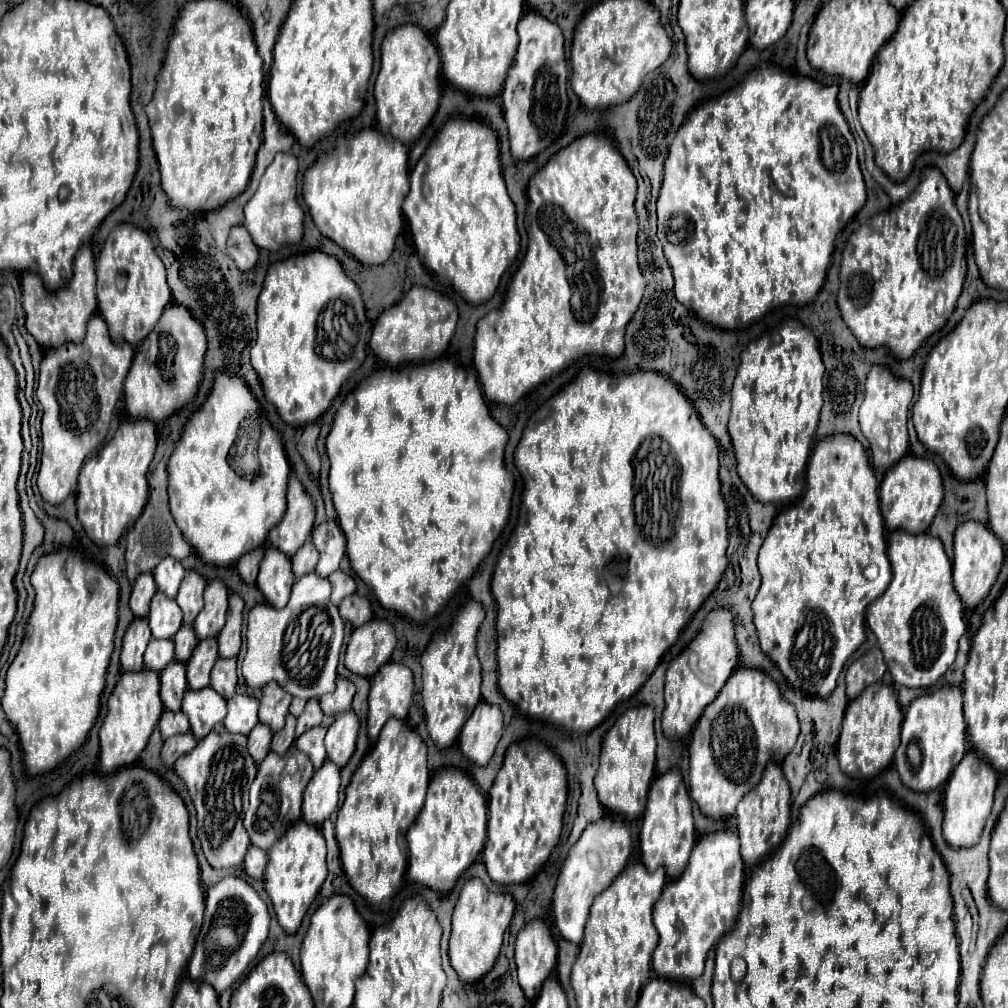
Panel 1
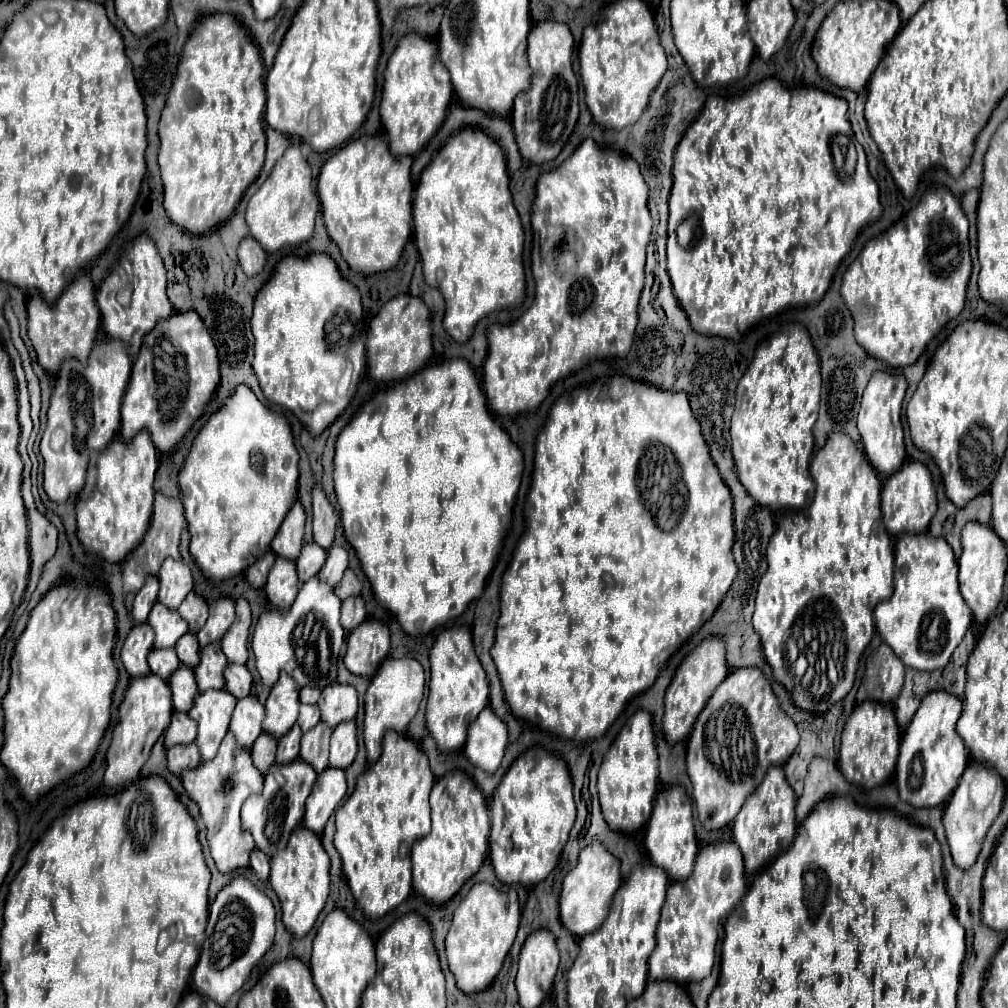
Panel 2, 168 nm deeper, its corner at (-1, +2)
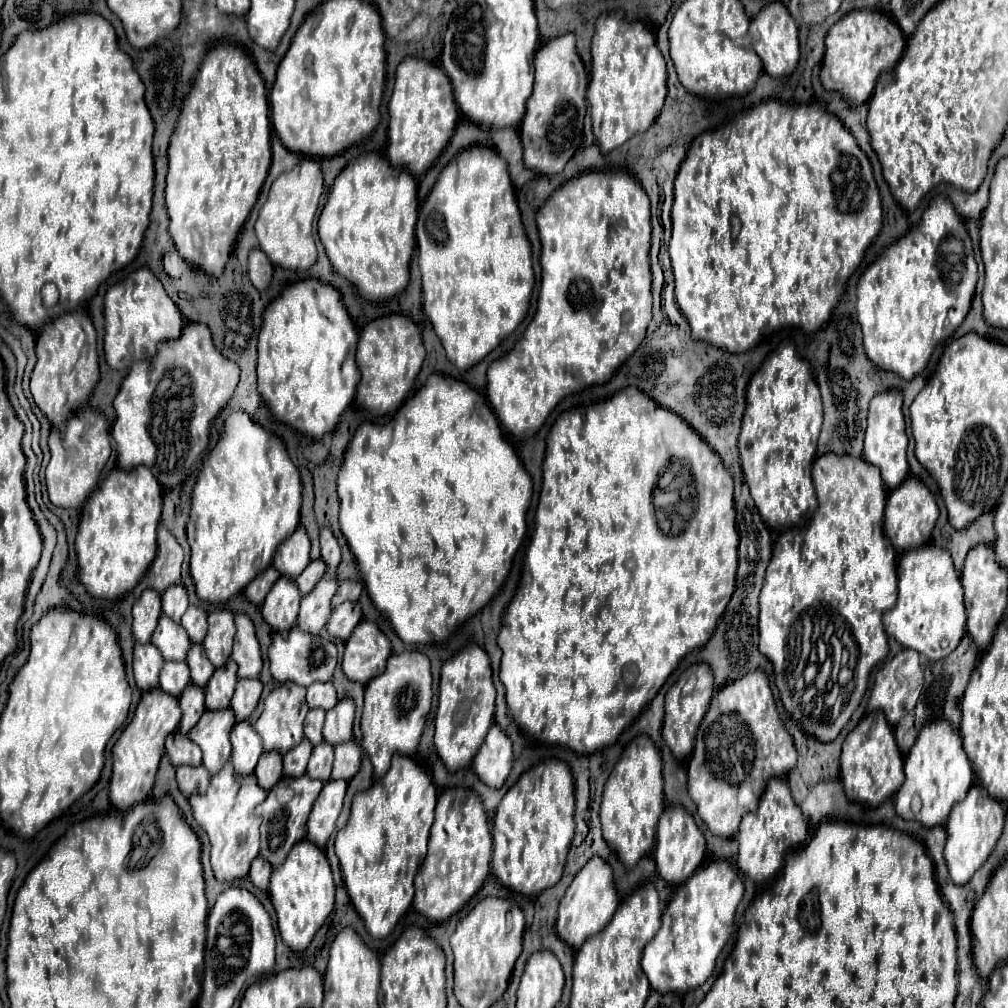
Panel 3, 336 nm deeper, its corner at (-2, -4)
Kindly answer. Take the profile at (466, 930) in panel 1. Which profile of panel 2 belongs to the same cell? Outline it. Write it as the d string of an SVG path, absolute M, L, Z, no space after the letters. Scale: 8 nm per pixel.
M476 883L454 911L454 921L446 937L446 957L456 985L464 993L484 991L498 971L514 943L520 923L520 903L516 891L502 893L490 883Z

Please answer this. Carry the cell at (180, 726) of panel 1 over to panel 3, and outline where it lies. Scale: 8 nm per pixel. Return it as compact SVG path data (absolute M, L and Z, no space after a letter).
M181 733L169 735L165 749L175 767L177 765L193 765L193 767L201 765L201 749L187 735L181 735Z

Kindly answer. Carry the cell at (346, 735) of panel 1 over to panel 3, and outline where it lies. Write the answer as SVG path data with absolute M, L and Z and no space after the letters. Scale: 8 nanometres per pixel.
M355 741L335 745L335 763L333 763L333 779L351 781L361 765L361 747Z

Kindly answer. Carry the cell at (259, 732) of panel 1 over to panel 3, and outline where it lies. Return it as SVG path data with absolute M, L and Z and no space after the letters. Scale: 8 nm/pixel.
M277 751L271 753L263 753L257 767L255 767L255 777L261 789L271 791L283 777L283 769L281 769L283 757L277 755Z

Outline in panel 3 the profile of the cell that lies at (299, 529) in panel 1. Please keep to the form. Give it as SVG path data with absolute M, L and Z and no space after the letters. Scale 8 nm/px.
M303 527L281 543L277 555L273 557L273 567L281 571L281 575L289 575L289 579L297 579L305 567L309 565L309 537Z

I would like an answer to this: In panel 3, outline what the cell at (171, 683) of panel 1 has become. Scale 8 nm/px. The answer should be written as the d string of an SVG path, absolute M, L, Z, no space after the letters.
M189 685L179 697L179 705L183 709L183 717L181 717L181 723L179 723L179 733L187 735L197 725L201 715L205 713L205 691L197 685Z

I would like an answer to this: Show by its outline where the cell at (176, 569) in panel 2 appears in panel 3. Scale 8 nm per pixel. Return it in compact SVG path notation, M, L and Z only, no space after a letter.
M173 585L173 587L169 587L169 589L161 595L161 599L163 599L163 613L165 613L169 619L173 619L175 623L179 623L179 621L181 621L181 615L183 615L183 613L187 611L187 607L189 607L185 587L183 587L183 585Z

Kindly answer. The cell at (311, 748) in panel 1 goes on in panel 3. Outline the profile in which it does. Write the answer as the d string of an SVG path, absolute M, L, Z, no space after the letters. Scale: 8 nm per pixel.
M319 743L313 747L307 765L307 775L327 783L331 779L331 765L333 765L333 747L329 743Z

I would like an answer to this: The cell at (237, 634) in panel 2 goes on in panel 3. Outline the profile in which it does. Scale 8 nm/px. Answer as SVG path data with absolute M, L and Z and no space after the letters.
M237 613L235 625L237 625L237 633L235 633L231 659L239 665L239 677L257 679L263 667L263 655L261 655L259 641L255 637L253 623L247 615Z

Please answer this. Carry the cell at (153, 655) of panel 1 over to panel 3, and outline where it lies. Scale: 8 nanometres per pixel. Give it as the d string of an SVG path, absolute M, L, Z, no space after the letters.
M165 663L161 669L161 691L179 697L181 691L191 683L187 663Z

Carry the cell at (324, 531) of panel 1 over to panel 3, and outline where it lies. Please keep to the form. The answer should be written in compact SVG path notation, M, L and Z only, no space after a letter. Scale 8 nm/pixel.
M331 575L331 577L325 577L319 581L319 585L303 597L301 601L301 609L299 609L299 625L301 631L305 633L311 633L311 635L317 635L327 619L331 617L331 599L337 591L337 577Z

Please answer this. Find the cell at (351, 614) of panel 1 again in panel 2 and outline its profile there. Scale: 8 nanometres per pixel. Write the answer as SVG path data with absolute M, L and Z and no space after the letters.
M348 597L342 601L342 617L340 623L346 631L356 629L366 619L366 603L362 597Z

